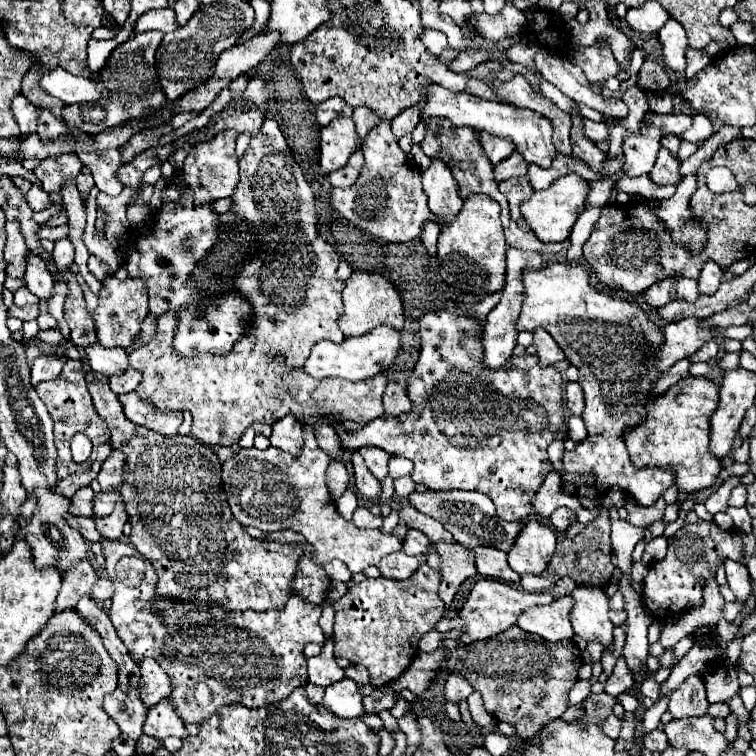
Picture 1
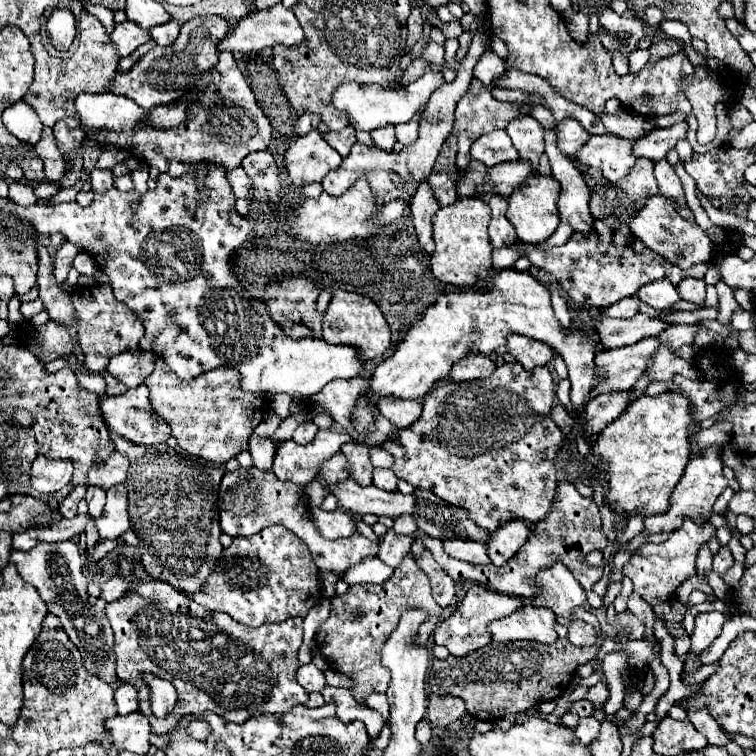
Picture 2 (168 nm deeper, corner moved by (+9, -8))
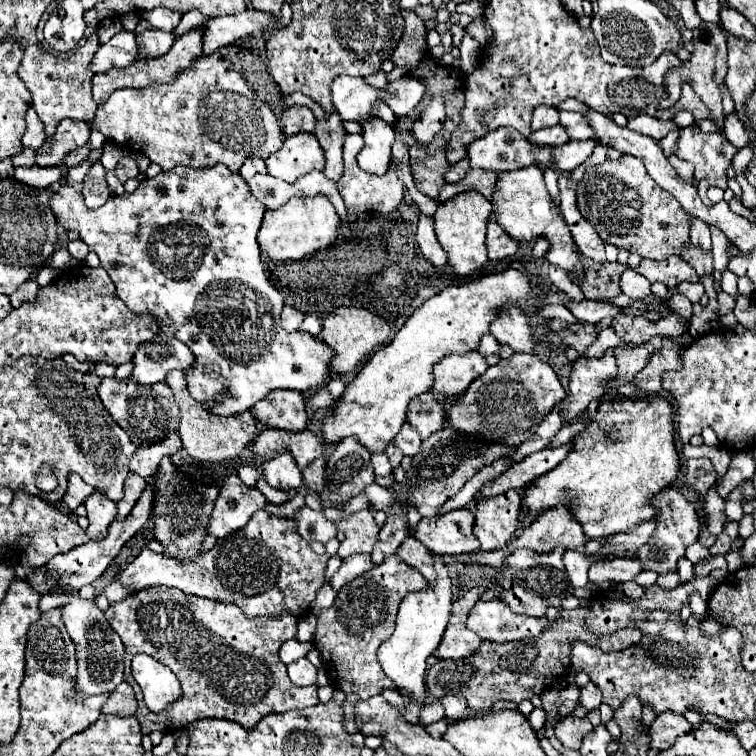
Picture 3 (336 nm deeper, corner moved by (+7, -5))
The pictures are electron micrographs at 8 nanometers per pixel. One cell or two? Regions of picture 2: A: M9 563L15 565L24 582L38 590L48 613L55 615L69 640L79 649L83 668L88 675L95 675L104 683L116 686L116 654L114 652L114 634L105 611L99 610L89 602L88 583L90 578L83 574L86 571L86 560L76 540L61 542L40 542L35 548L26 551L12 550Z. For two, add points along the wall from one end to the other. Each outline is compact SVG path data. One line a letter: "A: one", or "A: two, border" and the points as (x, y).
A: one

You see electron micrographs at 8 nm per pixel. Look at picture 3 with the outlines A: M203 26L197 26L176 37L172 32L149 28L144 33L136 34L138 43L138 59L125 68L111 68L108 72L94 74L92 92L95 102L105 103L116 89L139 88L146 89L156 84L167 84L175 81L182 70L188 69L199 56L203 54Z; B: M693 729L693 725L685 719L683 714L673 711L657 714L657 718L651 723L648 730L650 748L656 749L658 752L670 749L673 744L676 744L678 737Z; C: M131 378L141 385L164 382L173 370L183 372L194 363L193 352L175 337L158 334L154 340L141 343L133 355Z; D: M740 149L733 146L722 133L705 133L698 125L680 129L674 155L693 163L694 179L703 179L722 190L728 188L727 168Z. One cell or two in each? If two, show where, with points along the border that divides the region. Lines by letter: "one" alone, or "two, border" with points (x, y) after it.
A: two, border (176, 37), (171, 46), (161, 56), (139, 57)
B: one
C: one
D: one

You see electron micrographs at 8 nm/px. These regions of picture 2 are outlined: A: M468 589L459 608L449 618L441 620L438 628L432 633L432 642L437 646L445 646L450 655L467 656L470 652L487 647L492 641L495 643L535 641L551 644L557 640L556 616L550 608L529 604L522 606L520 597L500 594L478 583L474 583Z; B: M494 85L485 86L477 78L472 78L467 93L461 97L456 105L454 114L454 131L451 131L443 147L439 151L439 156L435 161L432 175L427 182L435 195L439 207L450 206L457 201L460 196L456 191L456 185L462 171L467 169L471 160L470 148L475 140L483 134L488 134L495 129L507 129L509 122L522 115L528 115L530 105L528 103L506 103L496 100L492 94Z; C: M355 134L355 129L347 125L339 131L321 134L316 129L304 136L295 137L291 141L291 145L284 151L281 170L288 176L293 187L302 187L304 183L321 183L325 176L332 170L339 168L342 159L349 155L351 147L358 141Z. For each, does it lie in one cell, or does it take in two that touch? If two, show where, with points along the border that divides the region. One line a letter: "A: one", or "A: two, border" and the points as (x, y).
A: two, border (522, 607), (503, 617), (494, 619), (486, 627), (486, 631), (492, 640)
B: two, border (455, 130), (457, 137), (455, 166), (461, 171)
C: two, border (322, 134), (325, 141), (342, 158)

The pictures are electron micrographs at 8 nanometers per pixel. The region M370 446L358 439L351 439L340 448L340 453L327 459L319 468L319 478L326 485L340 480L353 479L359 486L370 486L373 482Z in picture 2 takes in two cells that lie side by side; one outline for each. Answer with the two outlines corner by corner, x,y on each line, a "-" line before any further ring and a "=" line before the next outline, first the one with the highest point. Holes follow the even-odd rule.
351,439
340,448
340,454
347,458
348,475
359,486
370,486
373,482
373,468
371,463
370,446
358,439
=
340,453
334,454
327,459
319,468
319,478
326,483
326,485
335,484
340,480
350,479
348,475
347,458
344,458

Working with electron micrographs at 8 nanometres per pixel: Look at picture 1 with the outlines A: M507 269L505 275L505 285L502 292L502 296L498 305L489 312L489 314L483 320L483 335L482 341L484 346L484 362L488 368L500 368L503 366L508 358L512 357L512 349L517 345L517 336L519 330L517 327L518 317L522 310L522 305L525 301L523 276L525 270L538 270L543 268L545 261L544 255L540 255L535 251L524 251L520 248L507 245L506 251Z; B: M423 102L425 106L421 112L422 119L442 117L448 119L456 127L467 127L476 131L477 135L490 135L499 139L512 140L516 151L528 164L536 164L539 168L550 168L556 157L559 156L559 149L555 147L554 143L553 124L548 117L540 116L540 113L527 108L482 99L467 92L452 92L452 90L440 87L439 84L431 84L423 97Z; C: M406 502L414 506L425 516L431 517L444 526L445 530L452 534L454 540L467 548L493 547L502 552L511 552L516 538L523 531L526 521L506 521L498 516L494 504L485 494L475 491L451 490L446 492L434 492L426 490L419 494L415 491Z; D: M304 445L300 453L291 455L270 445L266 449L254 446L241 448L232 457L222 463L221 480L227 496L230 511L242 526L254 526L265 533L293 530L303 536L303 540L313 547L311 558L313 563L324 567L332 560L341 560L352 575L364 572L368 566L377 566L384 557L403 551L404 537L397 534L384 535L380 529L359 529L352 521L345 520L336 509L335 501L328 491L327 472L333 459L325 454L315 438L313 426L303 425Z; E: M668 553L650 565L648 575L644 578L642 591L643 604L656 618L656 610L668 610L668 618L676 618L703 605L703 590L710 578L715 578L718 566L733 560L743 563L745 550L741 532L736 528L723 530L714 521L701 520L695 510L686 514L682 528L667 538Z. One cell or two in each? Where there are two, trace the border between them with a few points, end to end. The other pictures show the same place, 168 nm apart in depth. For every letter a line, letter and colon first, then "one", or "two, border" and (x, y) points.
A: one
B: one
C: one
D: one
E: one

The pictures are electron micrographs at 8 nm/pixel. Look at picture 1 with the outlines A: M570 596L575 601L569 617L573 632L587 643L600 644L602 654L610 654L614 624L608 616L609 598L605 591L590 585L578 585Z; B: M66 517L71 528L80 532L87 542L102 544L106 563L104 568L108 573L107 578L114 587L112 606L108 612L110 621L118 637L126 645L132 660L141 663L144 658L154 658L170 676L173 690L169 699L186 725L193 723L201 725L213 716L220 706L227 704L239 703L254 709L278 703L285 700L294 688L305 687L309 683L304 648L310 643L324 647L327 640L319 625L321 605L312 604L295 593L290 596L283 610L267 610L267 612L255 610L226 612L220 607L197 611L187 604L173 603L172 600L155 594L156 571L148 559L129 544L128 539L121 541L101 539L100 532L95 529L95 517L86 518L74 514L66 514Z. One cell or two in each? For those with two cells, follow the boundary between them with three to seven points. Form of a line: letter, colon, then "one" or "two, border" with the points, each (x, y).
A: one
B: one

